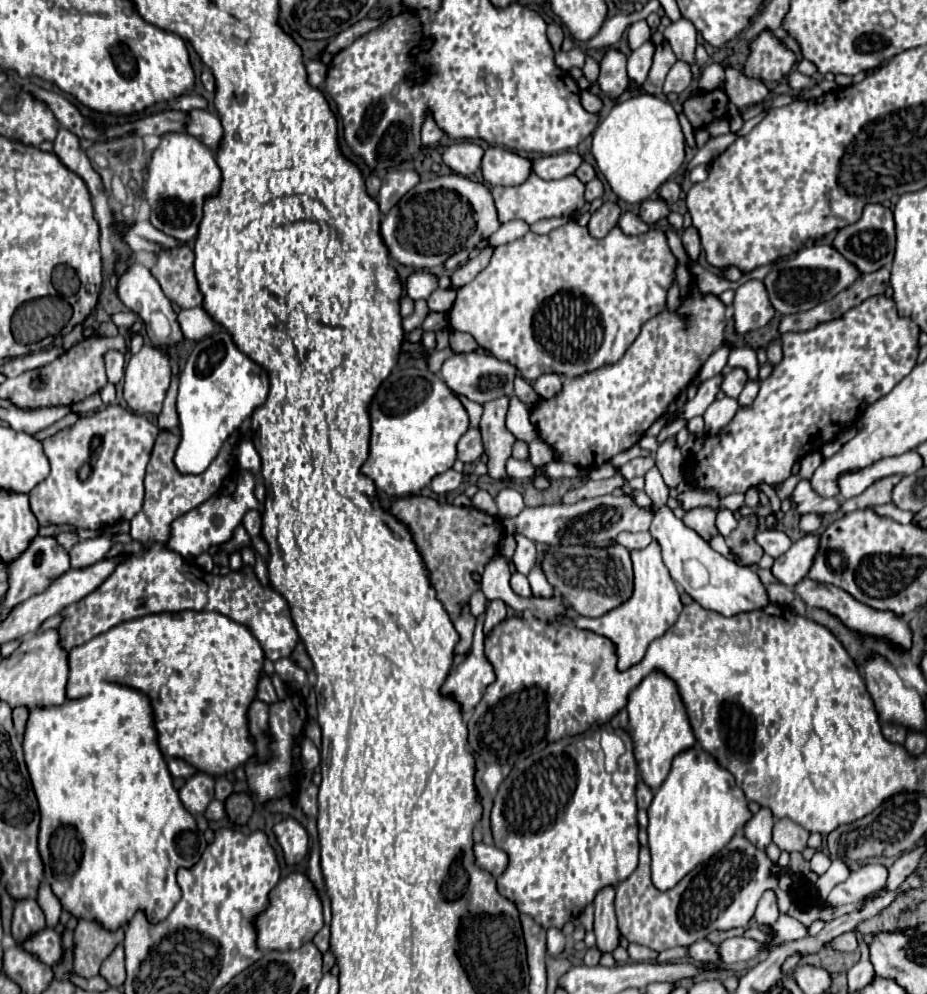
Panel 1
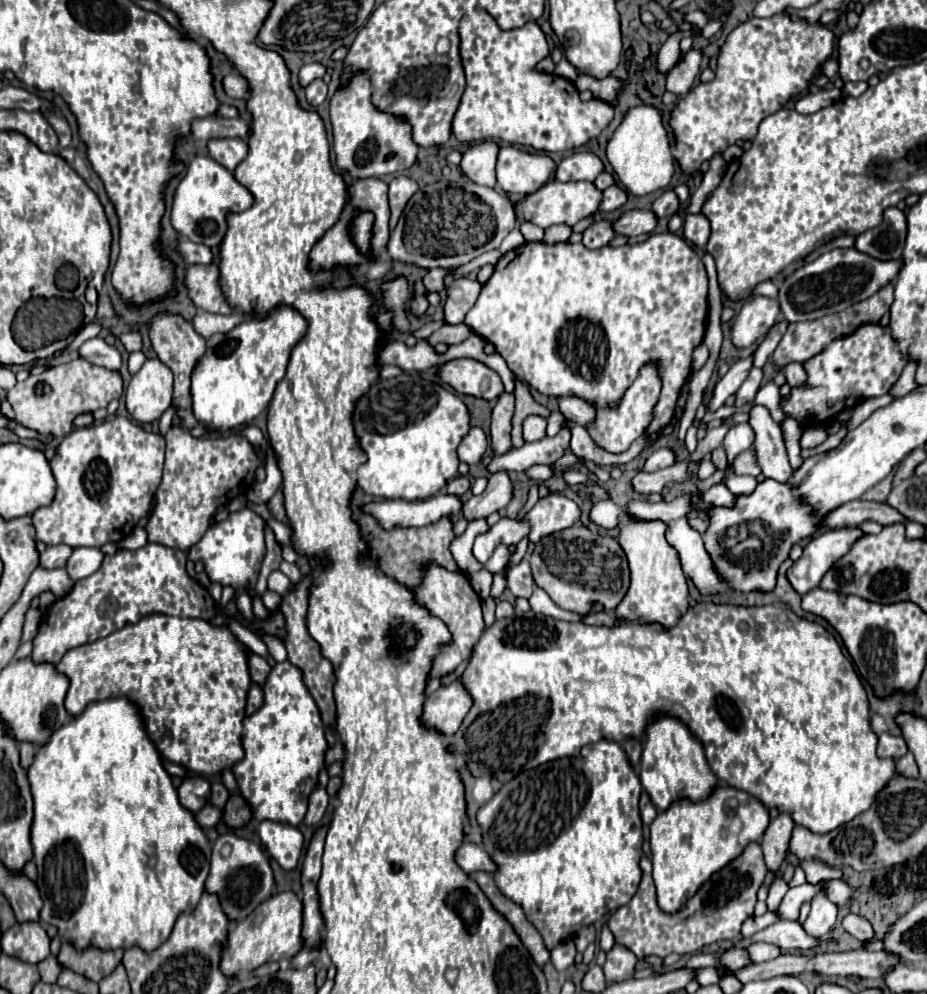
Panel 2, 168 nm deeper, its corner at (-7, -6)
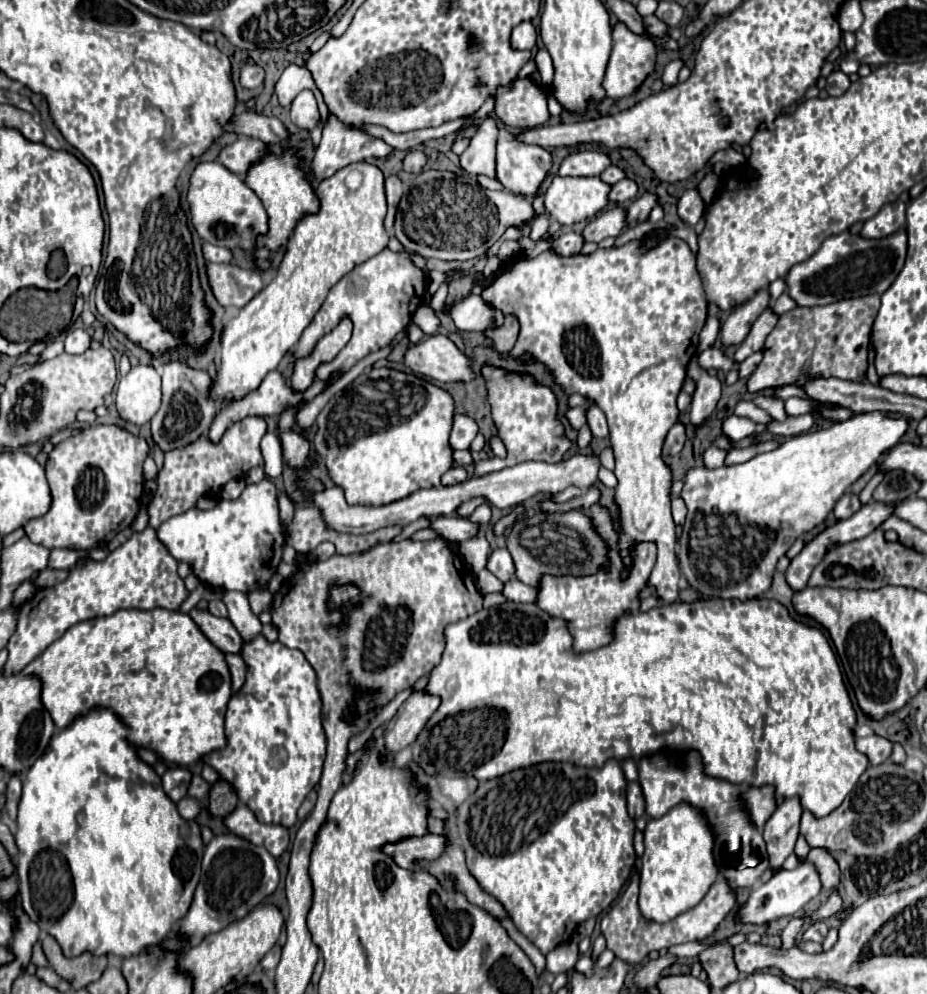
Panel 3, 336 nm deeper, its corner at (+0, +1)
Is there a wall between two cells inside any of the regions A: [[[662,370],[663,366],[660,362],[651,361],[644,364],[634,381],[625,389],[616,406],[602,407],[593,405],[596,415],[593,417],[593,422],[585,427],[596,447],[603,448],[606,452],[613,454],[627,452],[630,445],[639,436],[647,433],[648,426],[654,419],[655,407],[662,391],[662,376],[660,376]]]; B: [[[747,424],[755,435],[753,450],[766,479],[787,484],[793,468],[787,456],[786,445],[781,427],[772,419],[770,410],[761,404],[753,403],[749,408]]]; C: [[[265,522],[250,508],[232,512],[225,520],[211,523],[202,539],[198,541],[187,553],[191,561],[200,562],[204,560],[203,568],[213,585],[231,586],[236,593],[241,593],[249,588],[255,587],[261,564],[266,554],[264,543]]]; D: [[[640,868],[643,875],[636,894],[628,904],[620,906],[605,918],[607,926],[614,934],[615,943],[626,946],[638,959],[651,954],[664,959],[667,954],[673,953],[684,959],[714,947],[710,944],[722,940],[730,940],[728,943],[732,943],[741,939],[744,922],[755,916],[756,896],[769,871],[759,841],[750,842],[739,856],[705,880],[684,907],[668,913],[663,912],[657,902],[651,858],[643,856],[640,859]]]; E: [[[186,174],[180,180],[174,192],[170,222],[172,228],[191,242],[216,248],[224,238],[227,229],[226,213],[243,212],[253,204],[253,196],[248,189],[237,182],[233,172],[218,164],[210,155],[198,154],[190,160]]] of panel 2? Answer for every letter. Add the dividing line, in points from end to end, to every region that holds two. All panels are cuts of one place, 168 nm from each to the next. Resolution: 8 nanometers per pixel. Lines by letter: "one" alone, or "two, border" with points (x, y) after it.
A: one
B: one
C: one
D: one
E: one

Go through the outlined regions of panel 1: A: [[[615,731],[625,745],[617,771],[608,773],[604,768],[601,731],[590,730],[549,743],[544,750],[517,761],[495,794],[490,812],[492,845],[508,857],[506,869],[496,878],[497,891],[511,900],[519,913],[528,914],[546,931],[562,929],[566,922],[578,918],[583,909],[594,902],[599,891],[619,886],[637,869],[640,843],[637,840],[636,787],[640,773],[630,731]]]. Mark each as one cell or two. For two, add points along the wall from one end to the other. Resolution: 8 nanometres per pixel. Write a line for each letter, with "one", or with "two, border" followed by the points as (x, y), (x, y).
A: one

